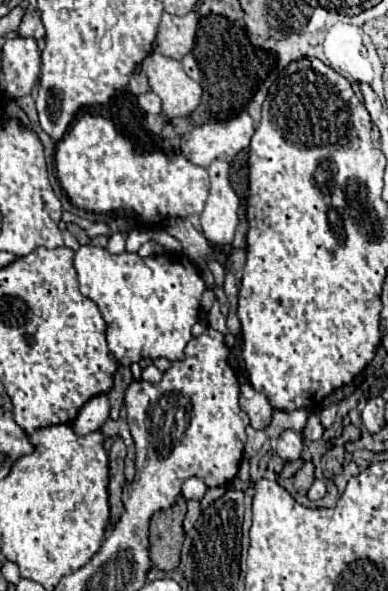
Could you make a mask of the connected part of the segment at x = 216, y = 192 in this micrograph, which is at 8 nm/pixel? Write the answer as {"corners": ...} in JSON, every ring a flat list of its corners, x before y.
{"corners":[[213,160,209,166,211,190,205,202,205,210,201,212,201,228,209,242,213,244,229,244,235,236,235,228,239,224,239,198,229,180,231,162,229,160]]}

